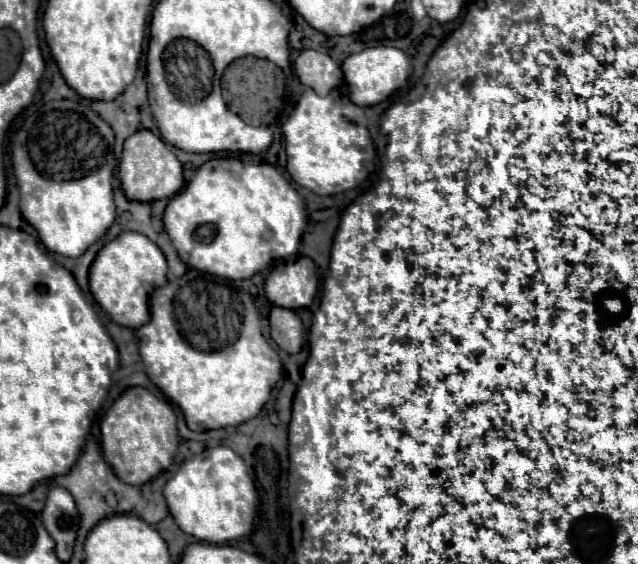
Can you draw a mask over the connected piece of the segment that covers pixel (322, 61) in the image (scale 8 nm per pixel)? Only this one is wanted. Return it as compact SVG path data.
M302 50L296 58L296 74L304 86L310 86L318 96L326 96L342 82L340 66L324 52Z

